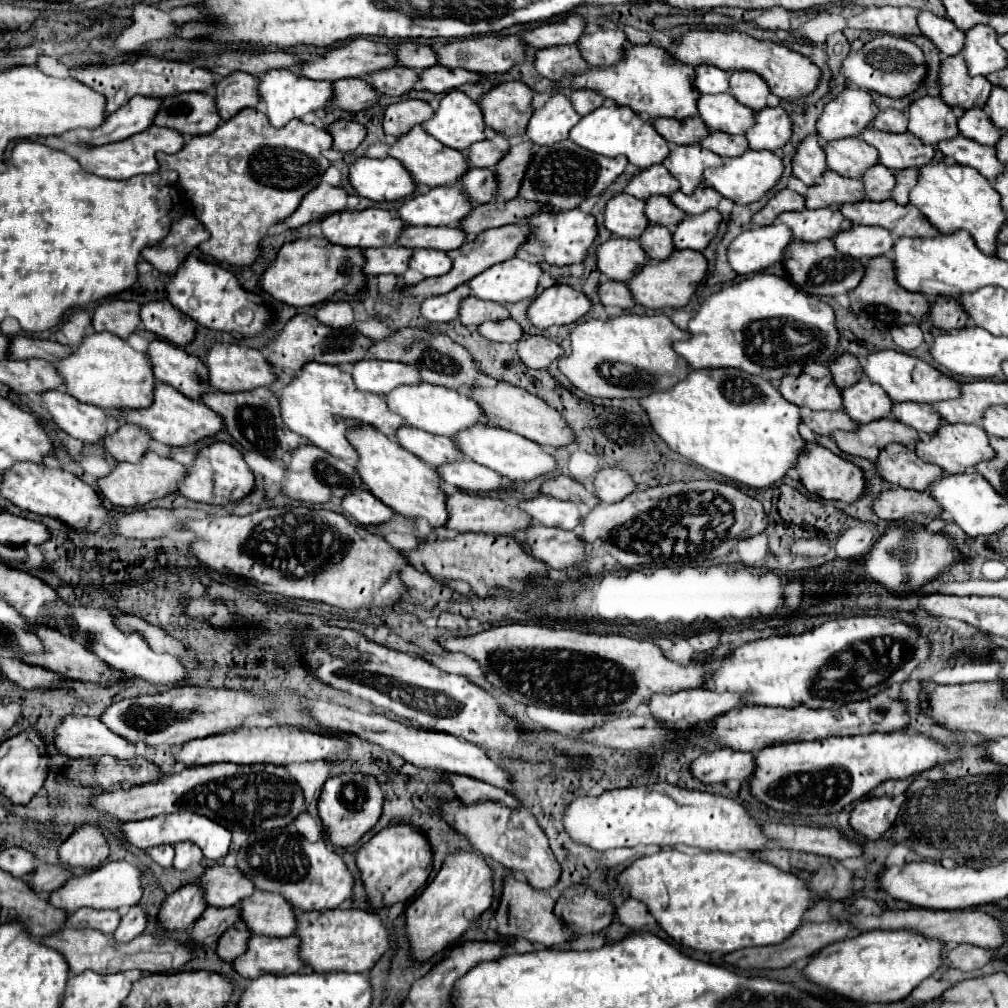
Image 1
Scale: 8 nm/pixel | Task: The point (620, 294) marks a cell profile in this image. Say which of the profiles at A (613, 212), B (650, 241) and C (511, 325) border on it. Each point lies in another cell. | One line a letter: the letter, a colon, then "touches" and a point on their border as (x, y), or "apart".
A: apart
B: apart
C: apart

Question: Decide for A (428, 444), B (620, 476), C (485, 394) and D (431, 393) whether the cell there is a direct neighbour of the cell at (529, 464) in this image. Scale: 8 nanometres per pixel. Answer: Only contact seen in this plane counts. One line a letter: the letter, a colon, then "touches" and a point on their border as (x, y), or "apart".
A: touches (459, 447)
B: apart
C: touches (519, 435)
D: touches (470, 427)

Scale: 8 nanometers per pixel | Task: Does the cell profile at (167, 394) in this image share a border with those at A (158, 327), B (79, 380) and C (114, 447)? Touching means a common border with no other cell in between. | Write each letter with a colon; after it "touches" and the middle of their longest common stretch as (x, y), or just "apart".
A: apart
B: touches (142, 408)
C: touches (141, 427)

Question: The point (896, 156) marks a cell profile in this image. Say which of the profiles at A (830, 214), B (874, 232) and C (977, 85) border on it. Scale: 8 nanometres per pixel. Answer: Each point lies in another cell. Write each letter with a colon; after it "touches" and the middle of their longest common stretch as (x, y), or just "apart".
A: apart
B: apart
C: apart

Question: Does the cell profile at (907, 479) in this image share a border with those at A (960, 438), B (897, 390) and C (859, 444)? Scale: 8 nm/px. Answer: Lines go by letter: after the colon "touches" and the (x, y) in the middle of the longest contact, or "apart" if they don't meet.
A: touches (928, 461)
B: apart
C: touches (894, 443)

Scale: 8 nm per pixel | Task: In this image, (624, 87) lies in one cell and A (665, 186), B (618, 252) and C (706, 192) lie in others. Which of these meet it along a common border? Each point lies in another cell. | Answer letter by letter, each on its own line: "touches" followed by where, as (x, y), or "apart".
A: apart
B: apart
C: apart

